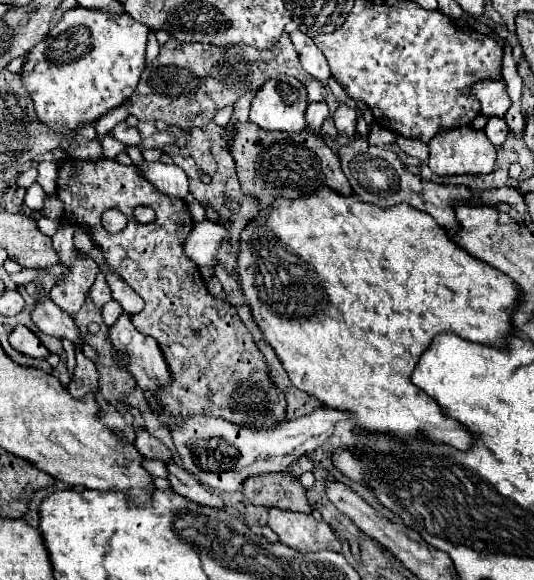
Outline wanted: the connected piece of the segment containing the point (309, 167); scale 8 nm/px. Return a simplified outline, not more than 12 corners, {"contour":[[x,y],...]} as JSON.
{"contour":[[239,123],[241,191],[259,209],[329,187],[355,195],[337,153],[309,131]]}

